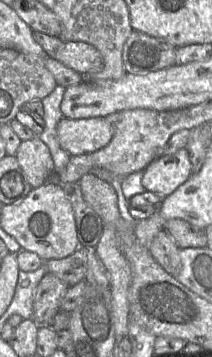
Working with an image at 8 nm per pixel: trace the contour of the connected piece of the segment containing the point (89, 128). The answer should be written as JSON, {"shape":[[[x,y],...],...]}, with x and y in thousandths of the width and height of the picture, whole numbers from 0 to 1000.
{"shape":[[[297,328],[269,350],[269,381],[292,417],[325,434],[434,429],[505,409],[538,378],[538,350],[495,328],[429,328],[406,333],[321,333]]]}

